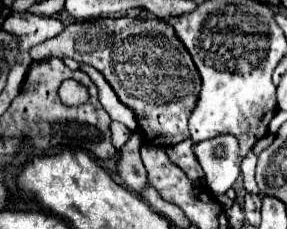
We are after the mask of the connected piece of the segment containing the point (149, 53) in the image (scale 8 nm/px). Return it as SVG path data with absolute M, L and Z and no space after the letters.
M98 18L68 24L62 34L42 42L30 50L32 60L48 60L50 56L70 56L80 64L92 64L104 74L118 98L130 106L138 118L138 126L146 134L144 144L174 146L188 140L188 118L200 94L200 72L192 56L184 50L172 26L158 18Z

